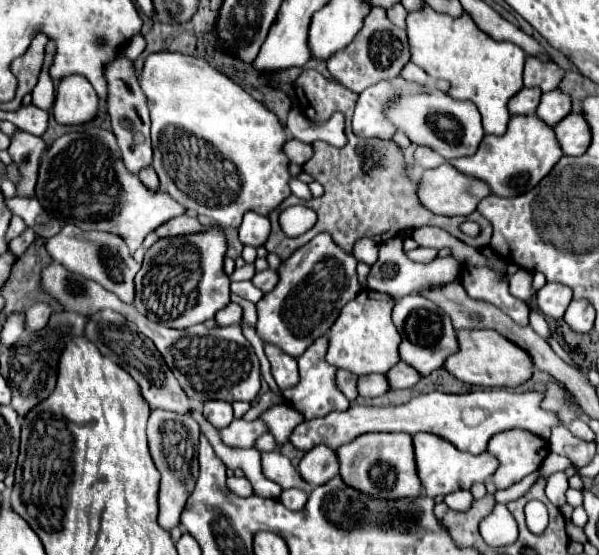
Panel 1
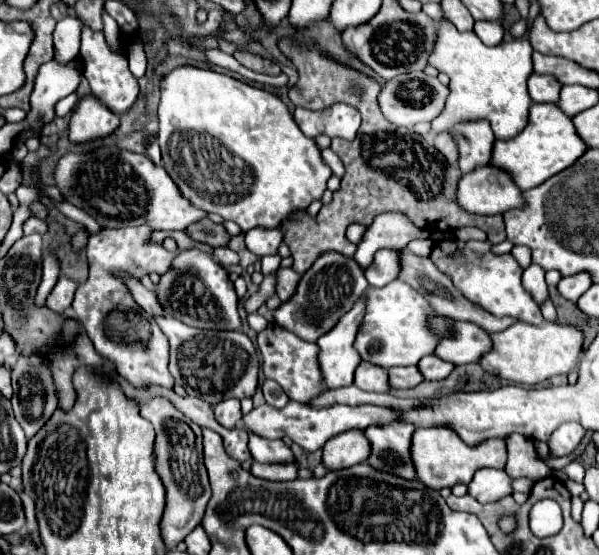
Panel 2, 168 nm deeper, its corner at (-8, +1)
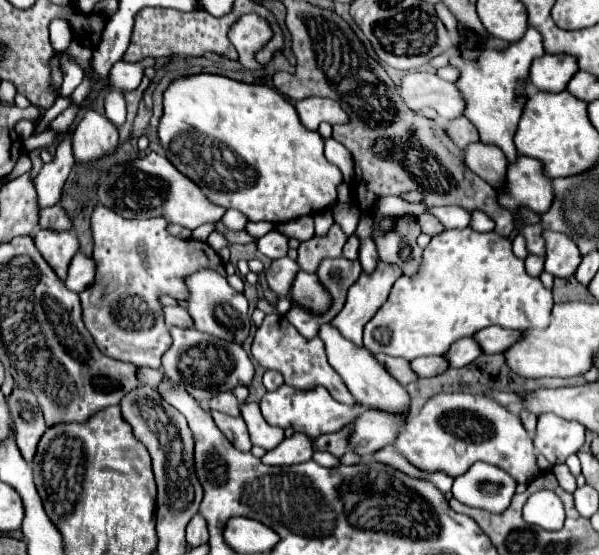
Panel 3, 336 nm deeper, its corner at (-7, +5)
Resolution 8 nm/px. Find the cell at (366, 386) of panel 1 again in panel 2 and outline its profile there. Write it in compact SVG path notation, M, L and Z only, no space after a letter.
M407 366L407 368L389 368L389 382L391 388L413 388L421 384L425 378L421 376L417 366Z

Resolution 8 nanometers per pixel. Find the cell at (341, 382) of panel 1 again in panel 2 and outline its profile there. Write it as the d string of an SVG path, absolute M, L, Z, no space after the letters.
M361 362L355 370L355 384L367 392L389 392L387 370L369 362Z

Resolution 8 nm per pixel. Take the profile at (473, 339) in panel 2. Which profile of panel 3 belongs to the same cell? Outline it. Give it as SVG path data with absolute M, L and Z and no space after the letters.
M488 326L480 332L476 332L472 336L480 350L484 354L496 354L496 352L504 352L512 346L512 342L516 342L520 338L520 332L512 332L512 330L504 330L500 326Z

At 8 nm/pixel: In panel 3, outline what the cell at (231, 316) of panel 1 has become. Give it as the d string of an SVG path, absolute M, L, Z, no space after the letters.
M284 256L284 258L278 258L270 264L270 268L266 270L266 282L268 282L268 288L278 296L278 298L284 298L288 296L288 288L292 286L292 276L296 276L298 272L298 264Z

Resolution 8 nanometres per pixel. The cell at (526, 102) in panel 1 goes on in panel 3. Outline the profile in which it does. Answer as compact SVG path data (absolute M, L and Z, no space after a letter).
M544 54L530 66L530 82L542 92L562 92L578 72L576 60L568 54Z

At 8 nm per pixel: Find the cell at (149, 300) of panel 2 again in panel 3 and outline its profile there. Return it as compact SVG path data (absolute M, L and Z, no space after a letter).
M164 306L162 312L164 312L166 326L184 326L184 328L192 326L192 318L182 306Z

